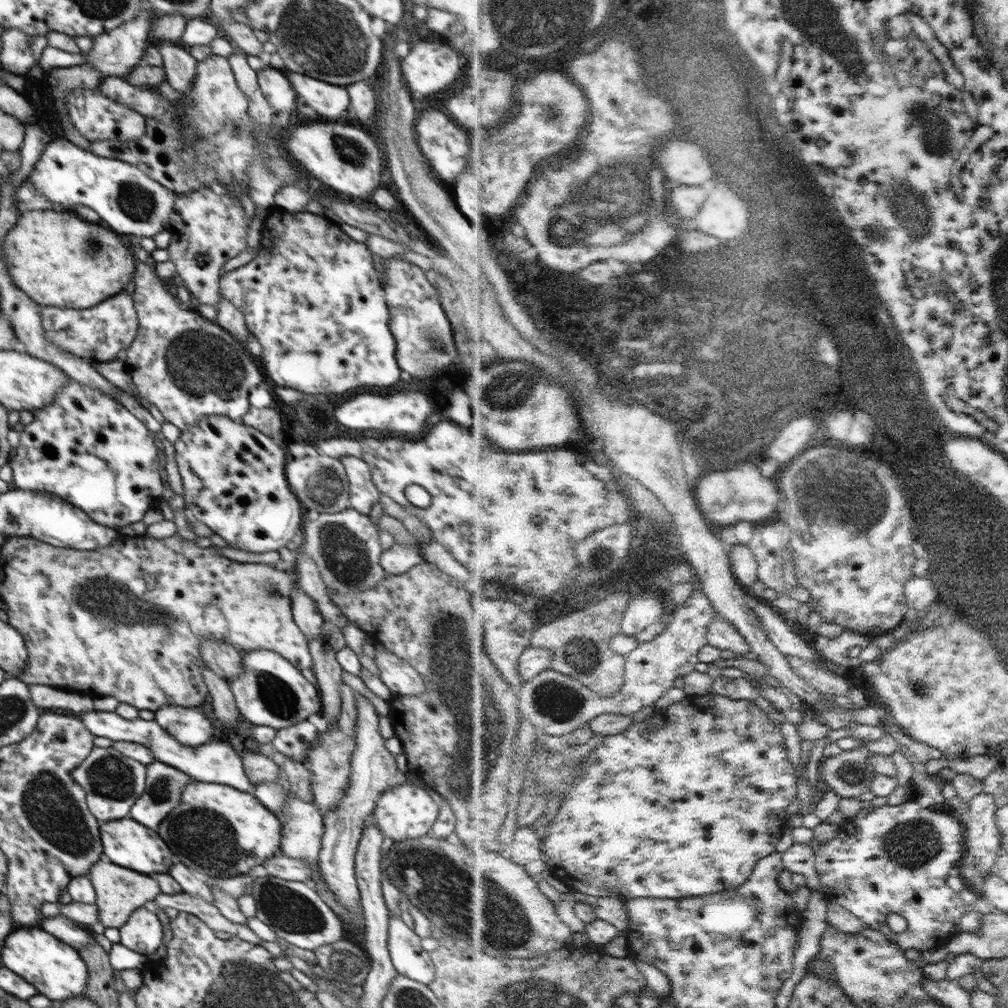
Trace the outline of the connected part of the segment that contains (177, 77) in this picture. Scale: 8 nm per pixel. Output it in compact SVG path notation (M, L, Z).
M158 40L156 49L162 53L166 80L178 92L190 92L196 78L197 60L188 49L170 40Z

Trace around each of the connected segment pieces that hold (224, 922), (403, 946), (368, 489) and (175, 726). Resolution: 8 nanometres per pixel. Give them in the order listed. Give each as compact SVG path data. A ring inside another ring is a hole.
M184 891L178 894L160 893L147 905L148 910L158 908L176 908L178 912L194 914L204 921L215 932L227 932L236 935L240 939L260 945L261 938L246 924L236 924L228 920L212 903L202 899L198 895L190 895Z
M390 912L389 918L387 949L394 968L402 976L429 985L435 978L435 966L422 948L420 936L400 916Z
M356 456L339 458L348 477L349 504L356 512L368 515L374 503L379 502L380 492L372 481L370 465Z
M162 706L155 712L154 720L172 738L185 746L195 748L216 738L210 720L193 707Z

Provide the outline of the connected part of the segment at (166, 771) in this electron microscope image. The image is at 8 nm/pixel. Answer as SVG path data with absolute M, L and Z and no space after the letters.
M155 760L152 764L148 764L144 793L134 801L128 817L156 831L158 824L160 824L166 816L169 816L174 808L179 806L180 801L182 801L182 788L184 788L184 785L188 785L190 781L194 781L192 777L189 777L187 774L184 774L184 772L162 761Z

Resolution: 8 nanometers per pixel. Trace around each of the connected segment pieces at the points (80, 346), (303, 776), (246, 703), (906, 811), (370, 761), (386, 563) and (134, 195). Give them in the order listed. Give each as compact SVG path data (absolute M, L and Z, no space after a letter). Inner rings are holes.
M116 294L96 306L80 310L46 306L41 317L45 336L55 346L85 360L100 362L115 360L120 350L128 350L135 340L139 324L133 295L130 294Z
M274 752L270 758L286 773L288 783L290 783L290 791L298 799L313 803L314 794L312 794L312 774L310 774L310 770L302 762L289 758L280 752Z
M272 650L240 652L241 674L229 682L237 712L256 726L283 729L307 721L313 714L320 714L321 696L318 688L310 684L289 660Z
M906 800L906 802L901 805L884 805L881 807L872 806L865 808L858 816L844 821L841 824L838 836L820 845L817 853L817 864L818 870L820 870L820 876L822 876L822 882L824 882L824 891L827 893L831 902L839 902L844 908L848 908L848 910L854 912L858 918L862 918L870 927L875 929L879 928L884 931L888 937L900 943L906 950L916 948L918 952L924 952L925 950L932 950L932 948L944 946L952 934L957 932L956 926L958 926L958 922L962 920L962 914L966 912L966 908L969 908L969 906L966 906L966 904L962 902L962 898L958 896L958 892L954 892L954 890L948 888L948 884L946 884L948 872L950 872L950 870L956 870L956 864L960 862L960 858L964 857L966 850L967 838L964 838L964 830L962 830L962 824L960 824L960 817L954 818L954 816L950 816L950 811L947 809L935 810L931 807L921 807L917 801ZM894 912L902 915L908 922L908 928L903 933L894 932L894 930L890 928L890 924L888 924L888 918L890 918L890 914L894 914Z
M354 691L358 720L355 726L356 745L350 760L352 774L348 778L348 788L344 790L344 798L338 808L323 814L325 831L321 840L319 852L319 869L327 886L334 892L338 902L354 916L362 918L361 894L355 878L356 851L361 839L364 820L373 813L378 797L396 785L401 785L406 779L405 773L398 770L396 759L386 746L385 739L379 734L378 716L375 708L361 693Z
M394 543L387 550L382 551L380 562L386 573L399 575L417 564L424 563L424 546L404 545L404 543Z
M66 138L46 145L28 180L53 205L53 210L72 210L84 206L94 210L120 236L154 237L168 228L178 194L152 180L138 167L88 152Z

